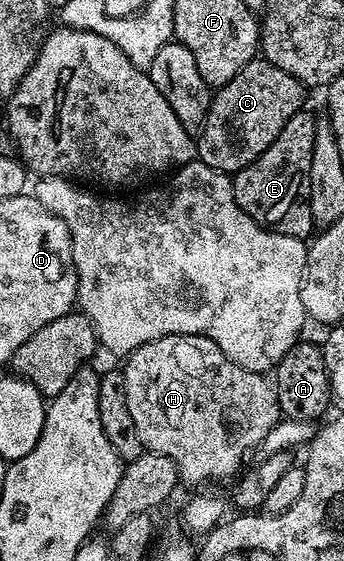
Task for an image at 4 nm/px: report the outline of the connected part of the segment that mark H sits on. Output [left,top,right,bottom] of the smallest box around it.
[122,334,281,488]

